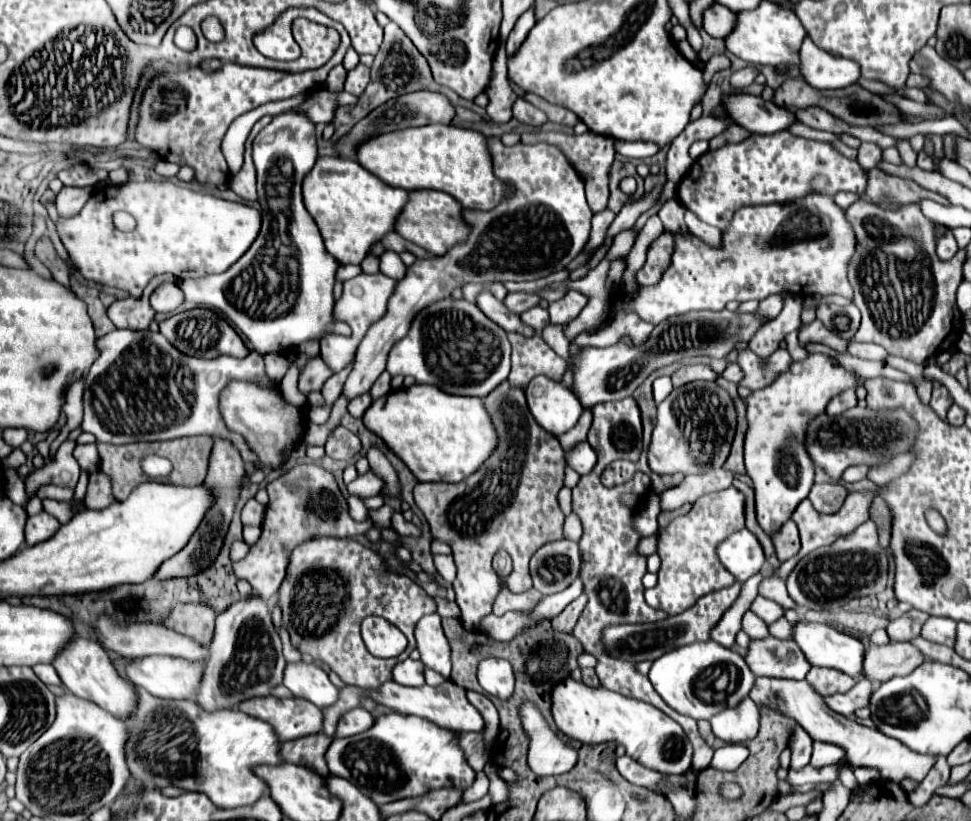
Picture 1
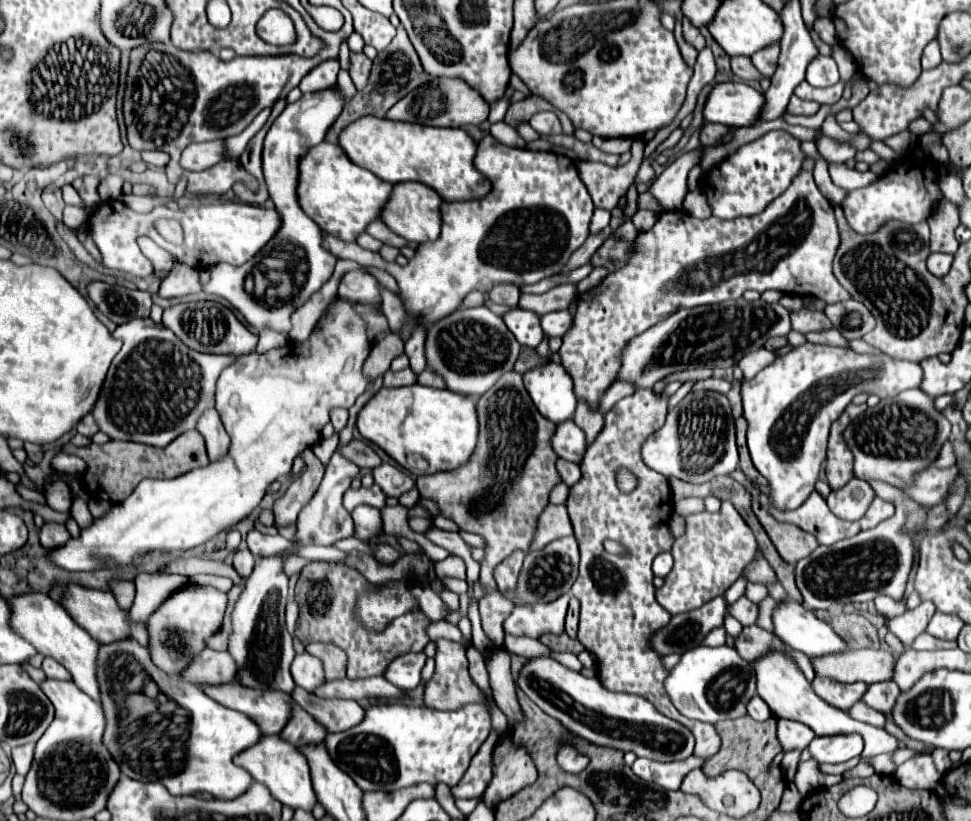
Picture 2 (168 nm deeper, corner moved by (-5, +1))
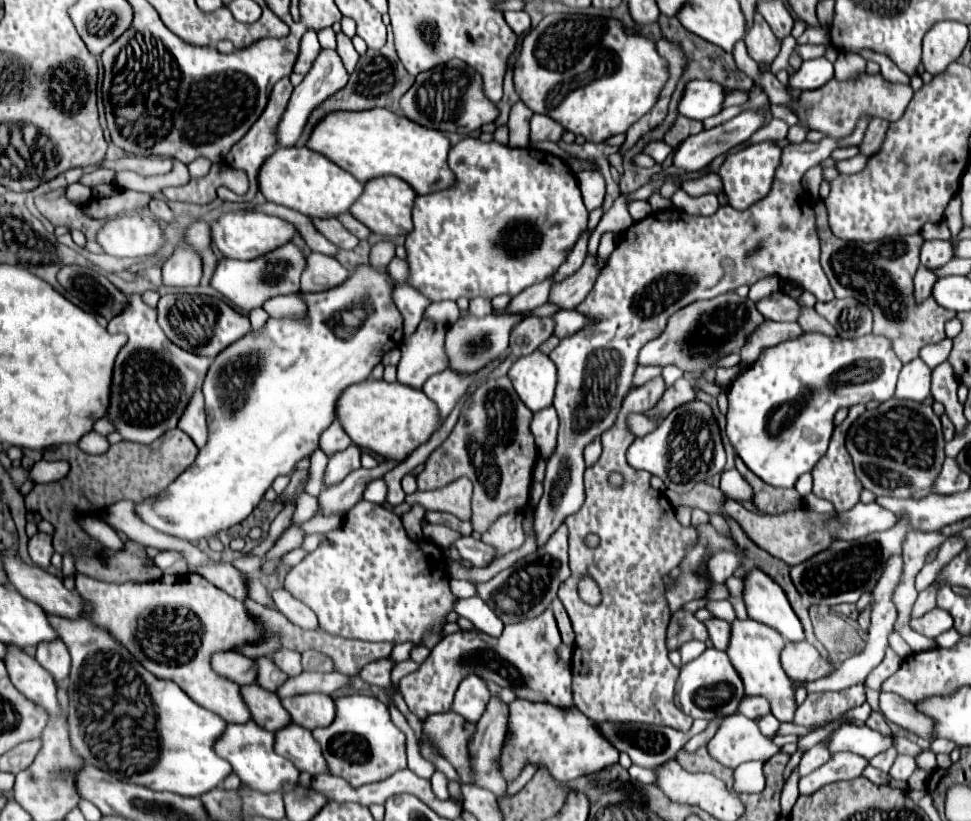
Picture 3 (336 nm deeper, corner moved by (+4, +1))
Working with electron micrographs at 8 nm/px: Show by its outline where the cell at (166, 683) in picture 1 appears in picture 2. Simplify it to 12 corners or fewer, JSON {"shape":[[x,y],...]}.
{"shape":[[205,649],[179,675],[193,685],[235,681],[227,651]]}

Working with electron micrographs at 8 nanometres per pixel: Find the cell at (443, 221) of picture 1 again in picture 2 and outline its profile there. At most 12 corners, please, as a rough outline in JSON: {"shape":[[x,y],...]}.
{"shape":[[421,183],[393,185],[379,217],[413,241],[439,237],[441,197]]}

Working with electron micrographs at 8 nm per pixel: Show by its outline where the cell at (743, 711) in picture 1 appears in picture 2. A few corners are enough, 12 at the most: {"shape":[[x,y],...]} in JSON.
{"shape":[[759,695],[749,701],[747,711],[753,719],[771,717],[767,703]]}

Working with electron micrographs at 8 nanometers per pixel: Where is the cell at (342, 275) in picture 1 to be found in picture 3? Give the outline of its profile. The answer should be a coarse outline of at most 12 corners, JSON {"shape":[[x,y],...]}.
{"shape":[[396,285],[392,299],[404,317],[404,339],[416,331],[430,305],[410,285]]}

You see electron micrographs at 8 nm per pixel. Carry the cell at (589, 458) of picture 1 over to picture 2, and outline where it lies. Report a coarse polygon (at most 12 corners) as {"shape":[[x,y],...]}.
{"shape":[[573,421],[555,427],[557,457],[579,463],[587,451],[585,433]]}

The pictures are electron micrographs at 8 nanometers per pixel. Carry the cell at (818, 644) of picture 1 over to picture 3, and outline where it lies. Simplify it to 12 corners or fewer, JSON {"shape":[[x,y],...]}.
{"shape":[[760,569],[746,573],[750,619],[776,629],[788,643],[804,627],[782,587]]}

